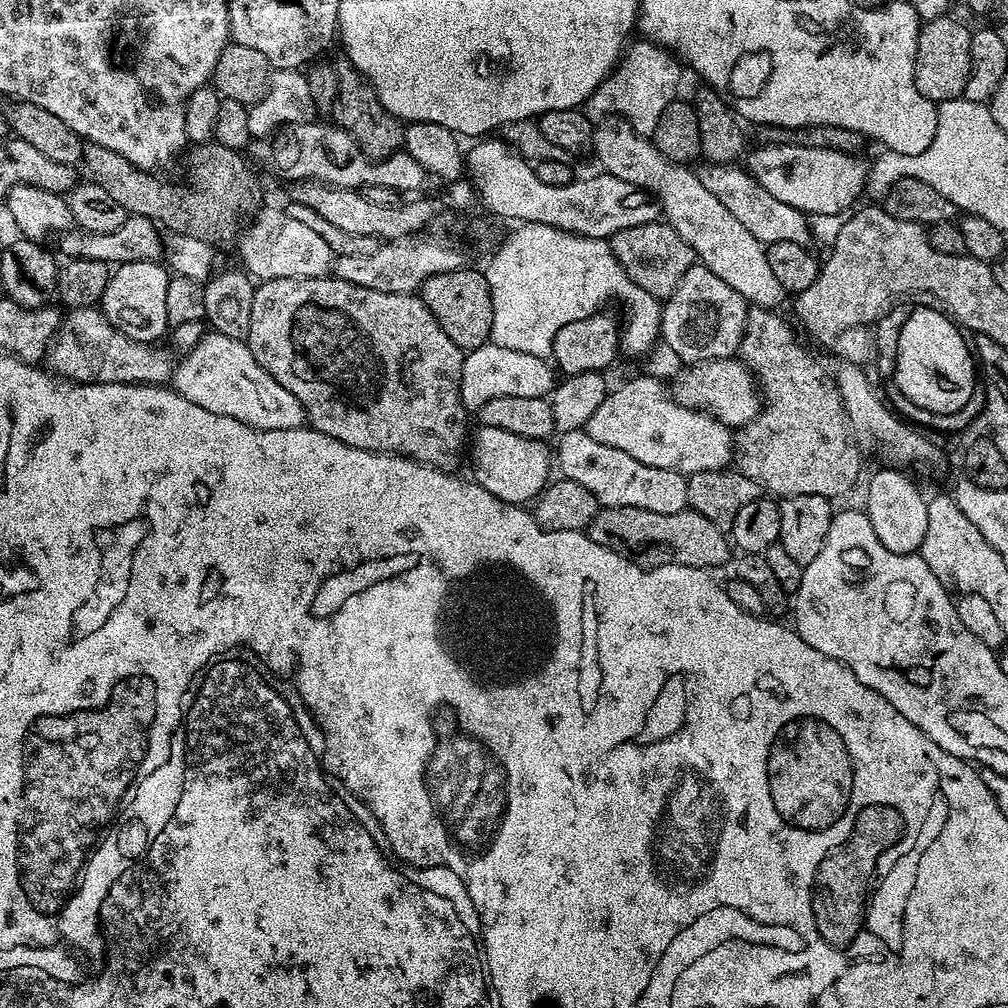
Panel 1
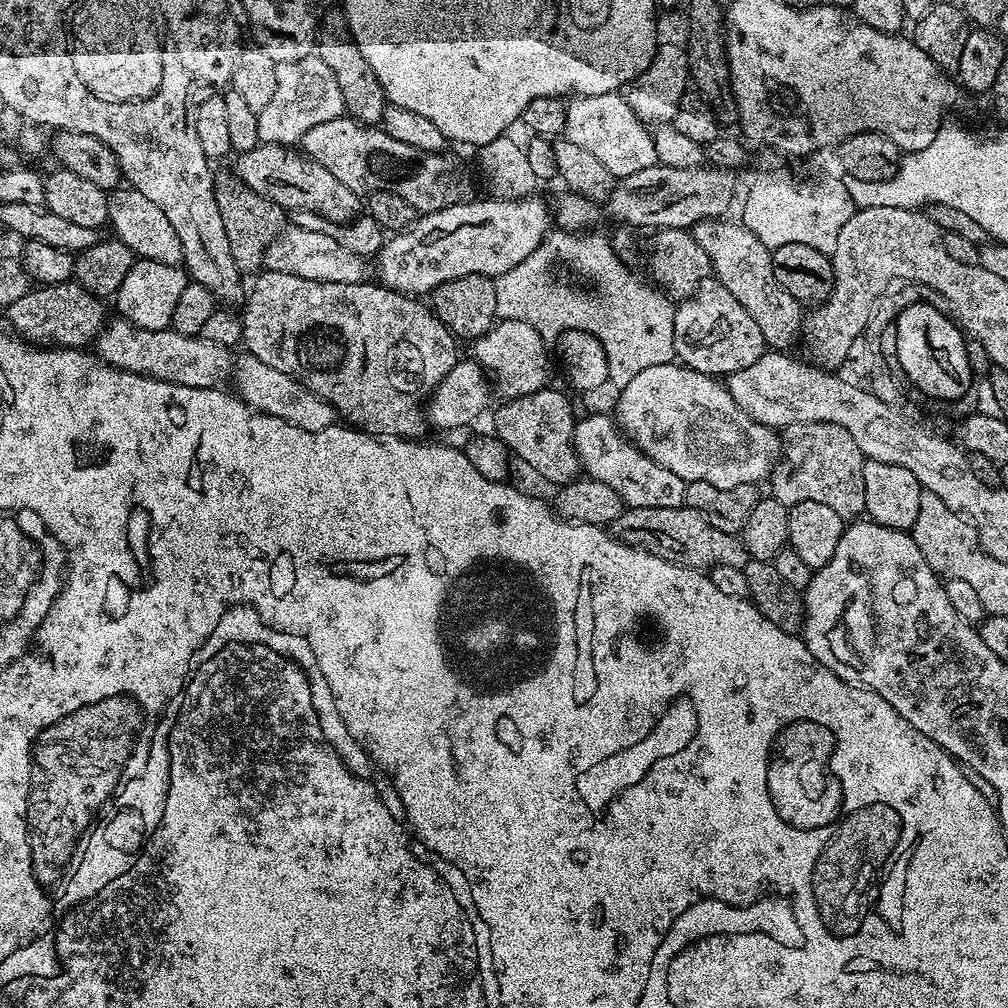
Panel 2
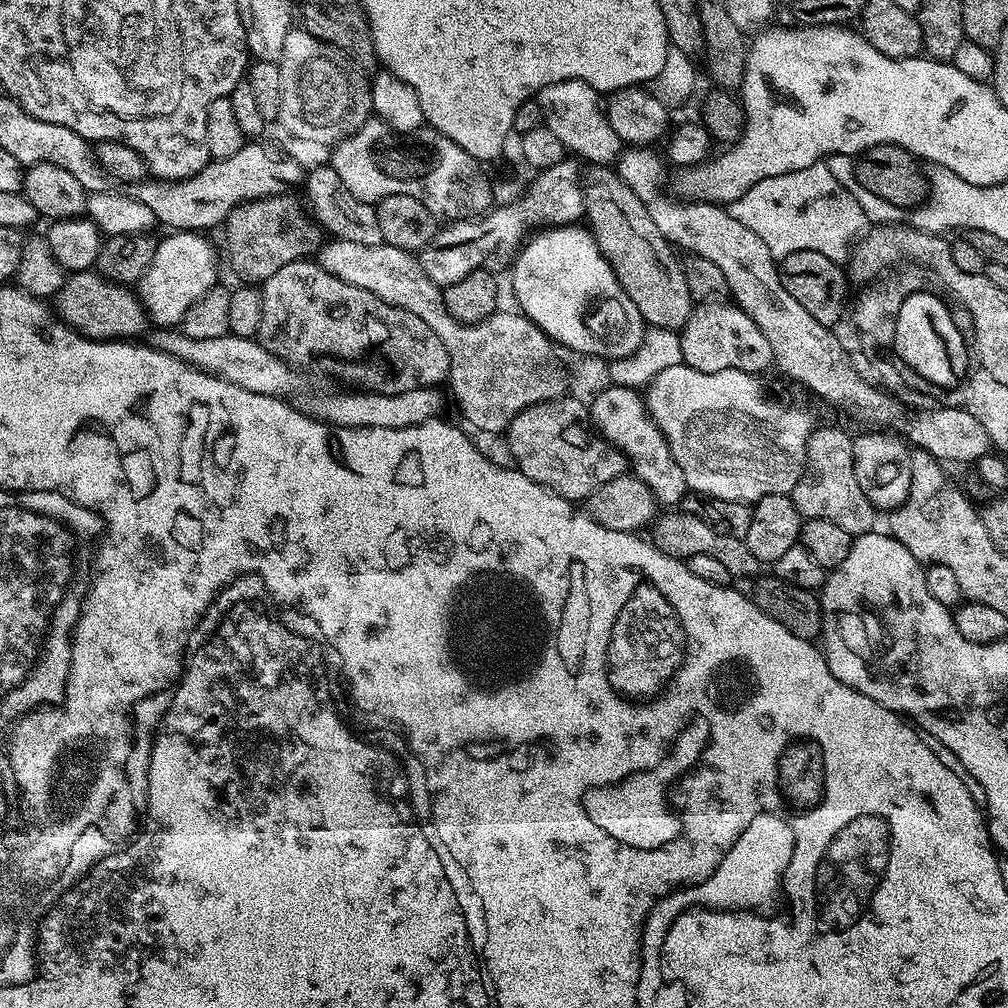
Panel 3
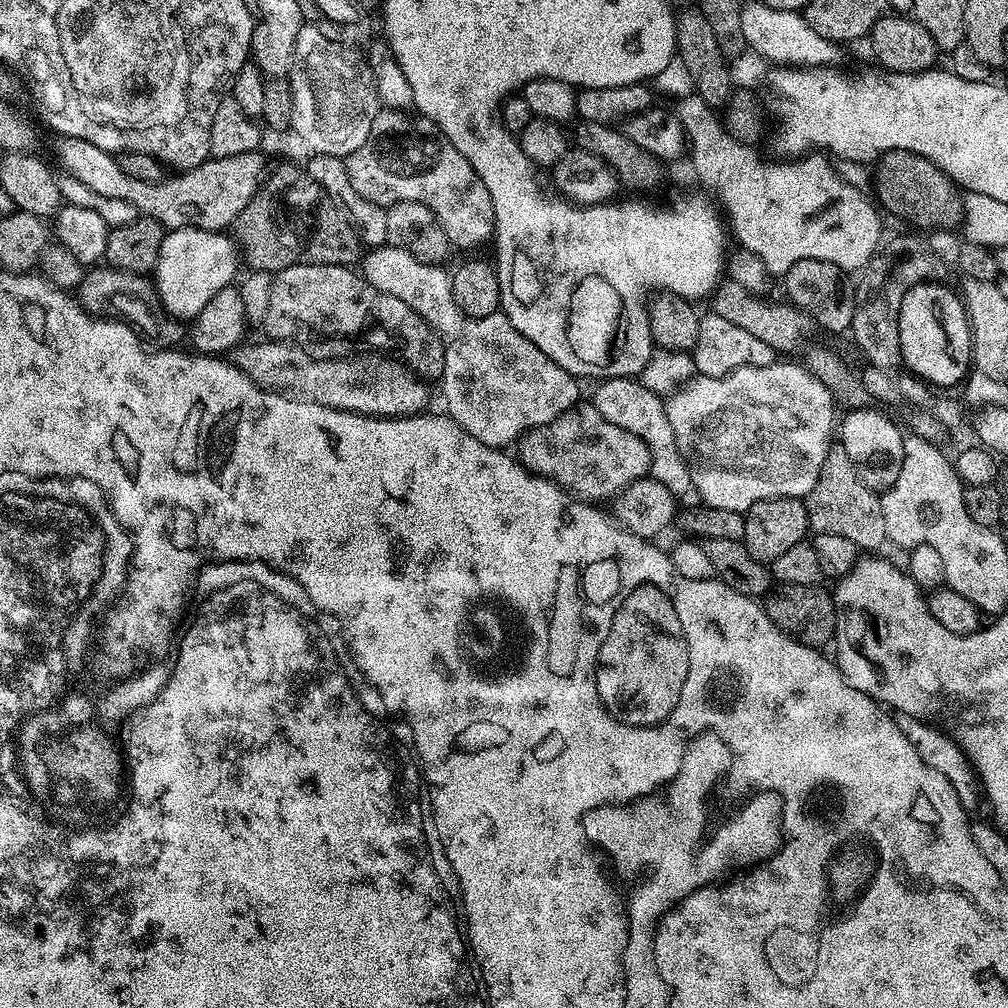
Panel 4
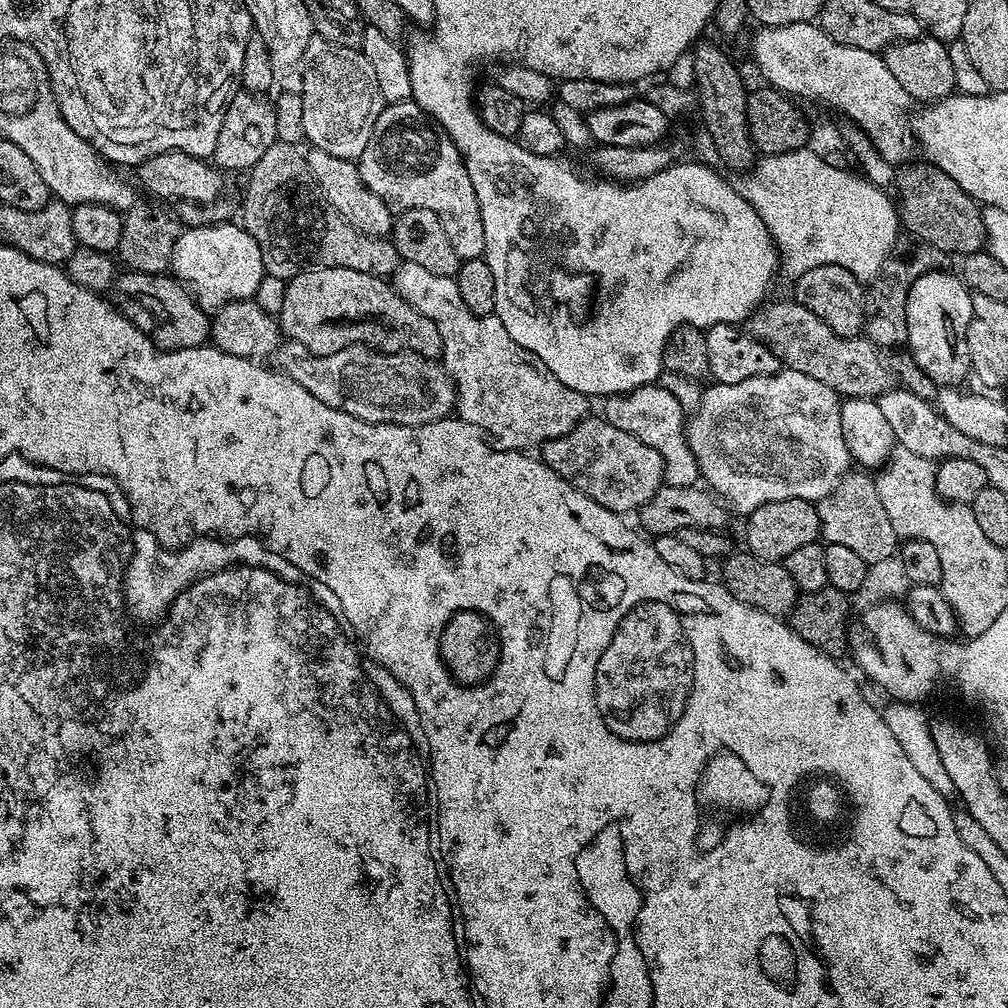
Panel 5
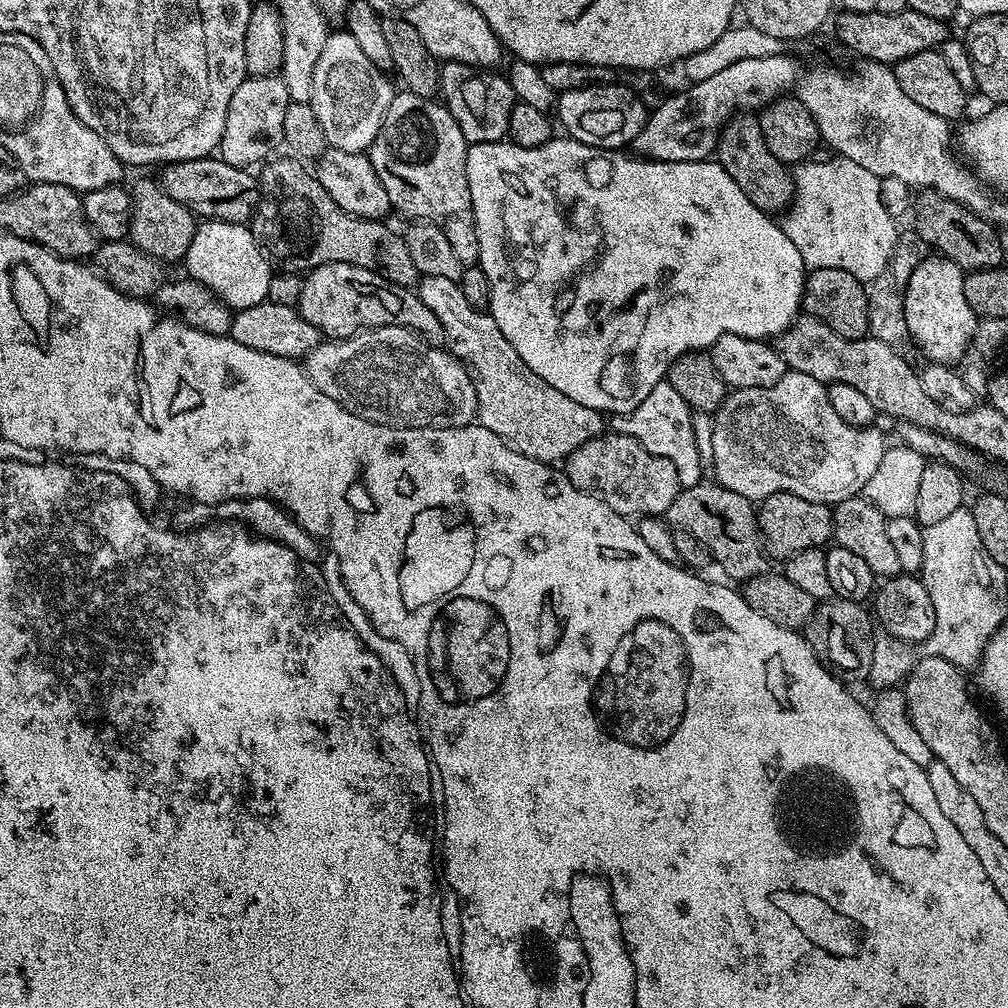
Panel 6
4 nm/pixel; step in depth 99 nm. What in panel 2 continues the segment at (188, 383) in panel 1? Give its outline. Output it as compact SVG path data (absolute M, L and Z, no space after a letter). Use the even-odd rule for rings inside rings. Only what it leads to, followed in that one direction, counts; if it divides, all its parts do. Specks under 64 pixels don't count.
M251 354L237 355L234 360L235 395L239 396L253 412L265 412L274 418L282 418L282 422L290 422L290 426L298 426L298 430L317 432L333 427L338 417L334 406L318 394L314 394L306 386L302 386L295 376L282 374L282 370L274 370L274 366L266 366Z

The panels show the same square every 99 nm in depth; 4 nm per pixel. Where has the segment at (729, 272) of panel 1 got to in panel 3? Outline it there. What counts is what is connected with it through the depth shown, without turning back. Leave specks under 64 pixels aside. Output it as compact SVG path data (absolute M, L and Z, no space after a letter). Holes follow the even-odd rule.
M566 79L551 83L536 97L545 127L561 139L565 151L581 161L594 166L608 166L615 163L622 154L624 143L610 126L599 91L585 80Z

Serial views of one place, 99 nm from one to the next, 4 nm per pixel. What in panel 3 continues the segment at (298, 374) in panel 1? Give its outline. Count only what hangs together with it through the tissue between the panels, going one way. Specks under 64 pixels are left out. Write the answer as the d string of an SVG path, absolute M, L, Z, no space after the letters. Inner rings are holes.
M311 259L295 260L290 262L290 266L282 266L282 270L278 270L278 274L270 274L270 278L263 281L260 288L260 298L262 318L255 339L260 341L261 346L271 356L277 356L289 366L305 364L312 372L319 372L326 377L341 380L344 383L341 385L347 386L349 389L381 392L387 396L402 394L406 390L432 386L440 382L436 380L442 380L442 382L448 380L450 358L446 346L442 346L442 338L438 338L438 334L434 334L434 330L430 330L430 326L426 326L426 322L422 322L422 318L410 314L410 310L402 310L398 306L390 306L386 302L382 302L382 298L370 294L370 290L362 290L358 286L342 283L338 278L334 278L334 274L322 270L319 263L313 262ZM406 318L408 318L408 322L412 322L412 332L404 332ZM370 344L386 346L384 348L388 352L386 356L390 358L394 368L378 368L378 370L352 368L350 370L350 368L338 368L338 366L326 364L330 358L328 354L326 356L322 354L318 360L310 354L310 352L330 352L330 354L352 356Z

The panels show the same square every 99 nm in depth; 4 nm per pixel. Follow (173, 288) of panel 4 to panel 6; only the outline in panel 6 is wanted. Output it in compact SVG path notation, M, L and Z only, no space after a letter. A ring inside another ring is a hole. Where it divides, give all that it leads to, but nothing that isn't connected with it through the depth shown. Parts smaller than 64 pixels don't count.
M204 220L197 227L194 242L182 264L188 267L187 275L191 279L214 290L214 294L218 294L218 298L226 301L233 310L258 306L268 300L274 264L248 224Z

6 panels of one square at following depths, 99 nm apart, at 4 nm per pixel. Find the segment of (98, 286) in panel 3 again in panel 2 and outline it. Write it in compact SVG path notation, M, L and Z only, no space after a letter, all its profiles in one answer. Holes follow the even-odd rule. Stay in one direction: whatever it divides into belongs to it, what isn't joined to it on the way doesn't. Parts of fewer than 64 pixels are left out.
M75 282L41 284L29 287L28 292L18 298L18 302L10 302L6 310L9 320L7 323L20 339L37 346L84 348L91 345L104 329L104 304L105 301L101 297L90 294Z

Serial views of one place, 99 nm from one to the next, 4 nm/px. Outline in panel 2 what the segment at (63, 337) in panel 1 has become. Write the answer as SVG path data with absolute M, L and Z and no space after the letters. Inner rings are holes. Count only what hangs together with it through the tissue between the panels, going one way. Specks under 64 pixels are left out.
M123 318L109 319L94 341L95 355L112 368L127 372L141 372L162 382L174 382L178 386L195 388L215 388L223 385L226 376L234 372L234 356L227 347L208 342L200 335L187 336L173 331L142 330L135 328Z

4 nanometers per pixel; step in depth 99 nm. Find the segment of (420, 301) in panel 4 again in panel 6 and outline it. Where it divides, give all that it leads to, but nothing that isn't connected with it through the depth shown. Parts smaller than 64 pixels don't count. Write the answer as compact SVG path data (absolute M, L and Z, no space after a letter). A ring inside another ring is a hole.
M421 276L418 294L422 302L438 314L444 327L447 351L464 363L476 381L476 415L483 428L498 434L530 458L551 465L567 460L578 446L605 435L605 413L582 406L582 402L574 402L574 398L566 398L566 394L554 390L550 382L542 382L542 378L518 358L518 350L506 342L506 334L498 330L498 322L494 322L492 315L466 302L466 294L462 294L457 281Z

